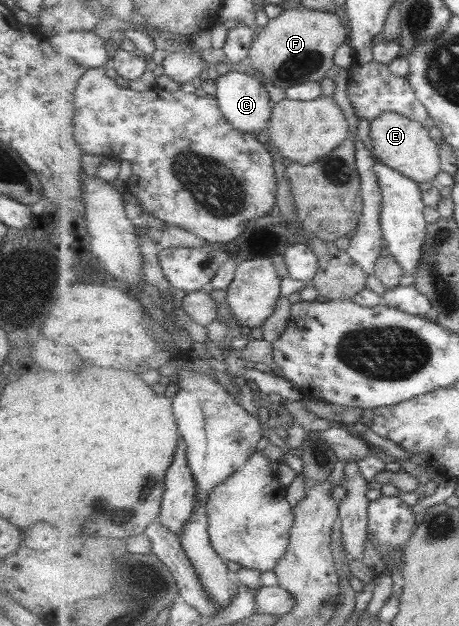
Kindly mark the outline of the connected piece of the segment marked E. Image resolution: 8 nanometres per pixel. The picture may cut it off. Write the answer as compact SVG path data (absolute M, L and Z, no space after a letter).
M384 112L371 121L370 135L372 152L377 157L377 161L401 171L418 183L430 181L436 185L434 177L442 171L440 149L422 123L396 112Z

